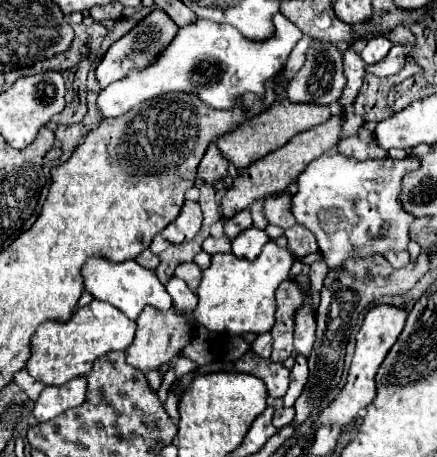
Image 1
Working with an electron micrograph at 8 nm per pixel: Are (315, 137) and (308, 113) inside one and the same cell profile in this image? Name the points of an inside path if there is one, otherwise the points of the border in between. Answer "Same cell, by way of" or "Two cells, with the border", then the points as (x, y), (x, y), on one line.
Two cells, with the border (242, 169), (250, 166), (252, 162), (271, 154), (274, 150), (285, 146), (300, 132), (324, 124), (333, 116), (334, 111)

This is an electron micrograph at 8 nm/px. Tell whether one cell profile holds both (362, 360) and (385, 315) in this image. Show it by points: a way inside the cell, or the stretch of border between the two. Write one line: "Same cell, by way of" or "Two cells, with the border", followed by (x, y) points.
Same cell, by way of (362, 352)

